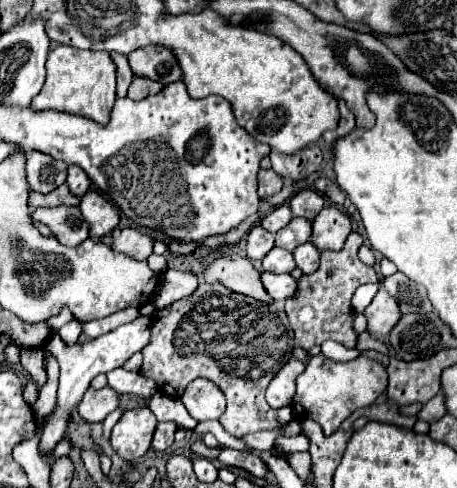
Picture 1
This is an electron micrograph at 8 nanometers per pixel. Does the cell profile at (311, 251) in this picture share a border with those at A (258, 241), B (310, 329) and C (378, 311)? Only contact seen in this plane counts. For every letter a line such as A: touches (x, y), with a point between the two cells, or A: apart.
A: apart
B: touches (318, 265)
C: apart

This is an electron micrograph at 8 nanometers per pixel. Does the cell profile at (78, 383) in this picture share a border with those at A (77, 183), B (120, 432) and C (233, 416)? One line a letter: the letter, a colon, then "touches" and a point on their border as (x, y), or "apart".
A: apart
B: apart
C: touches (149, 336)

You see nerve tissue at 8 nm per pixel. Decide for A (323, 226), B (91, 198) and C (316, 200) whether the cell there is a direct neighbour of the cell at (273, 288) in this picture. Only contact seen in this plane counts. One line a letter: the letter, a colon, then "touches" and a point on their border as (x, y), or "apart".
A: apart
B: apart
C: apart

